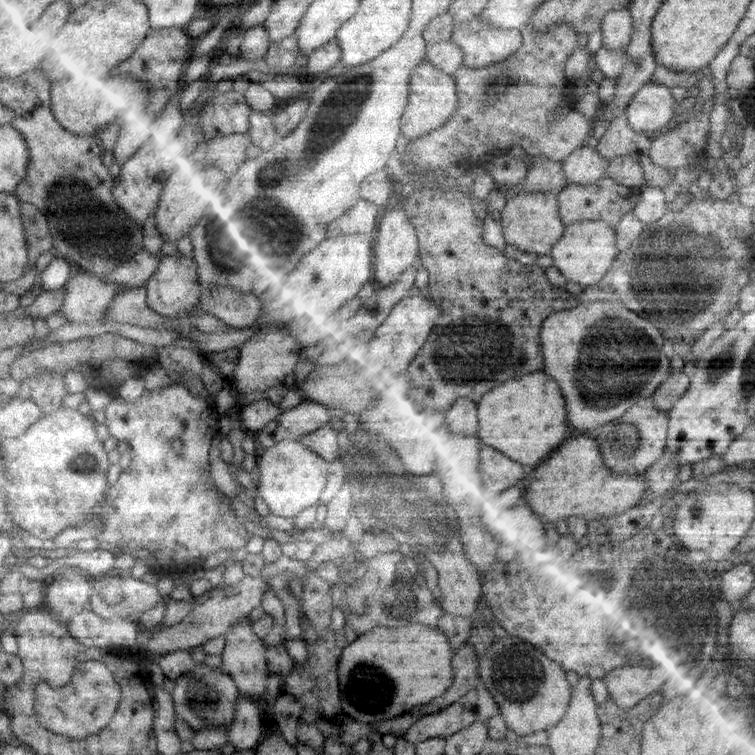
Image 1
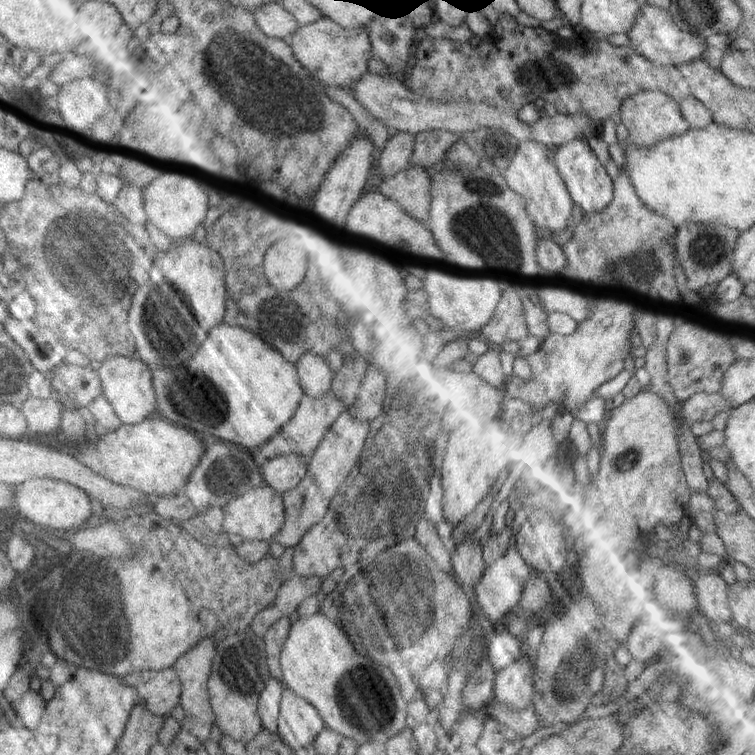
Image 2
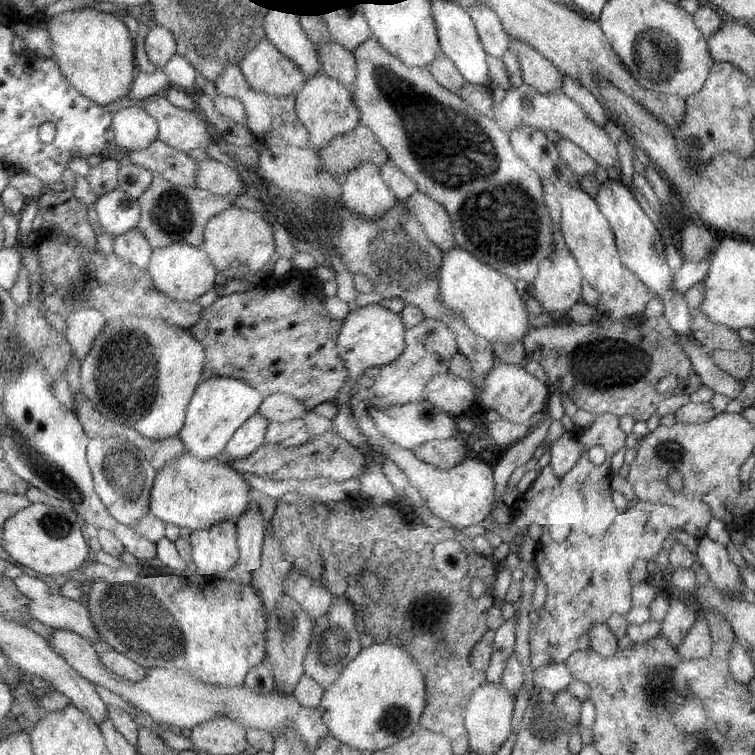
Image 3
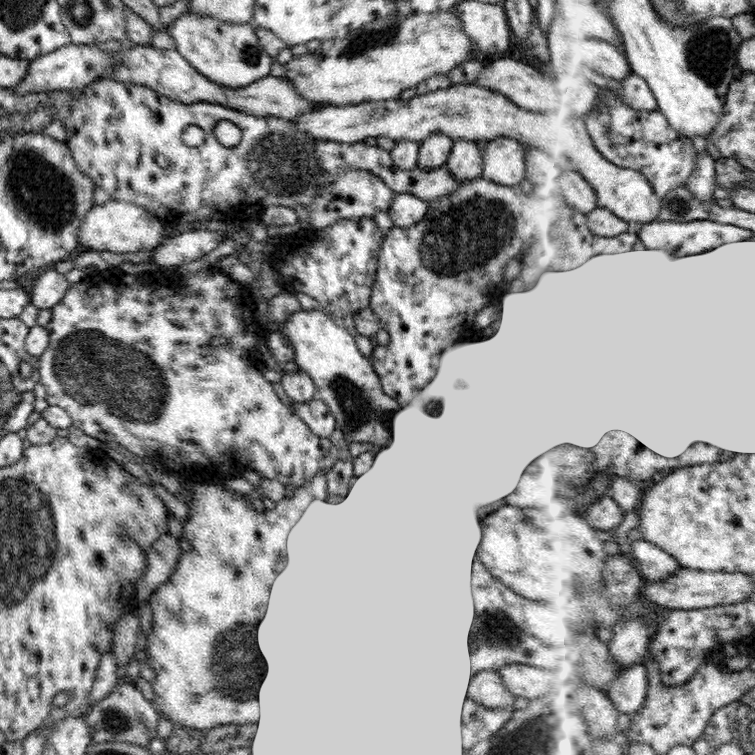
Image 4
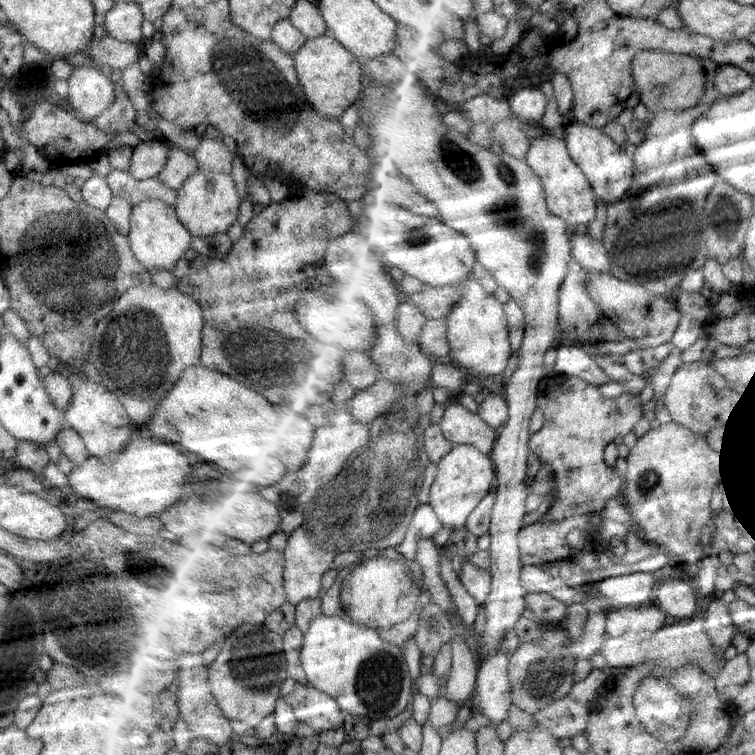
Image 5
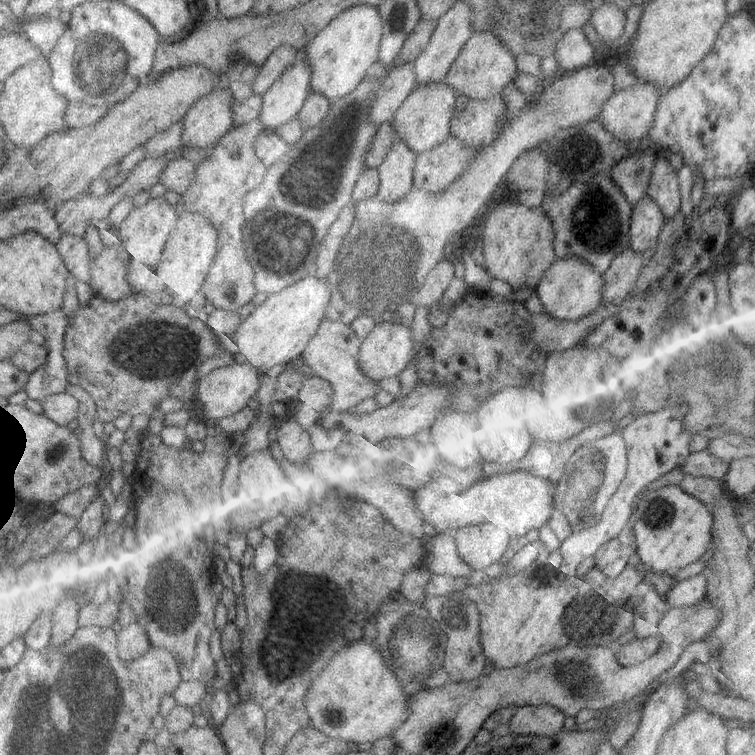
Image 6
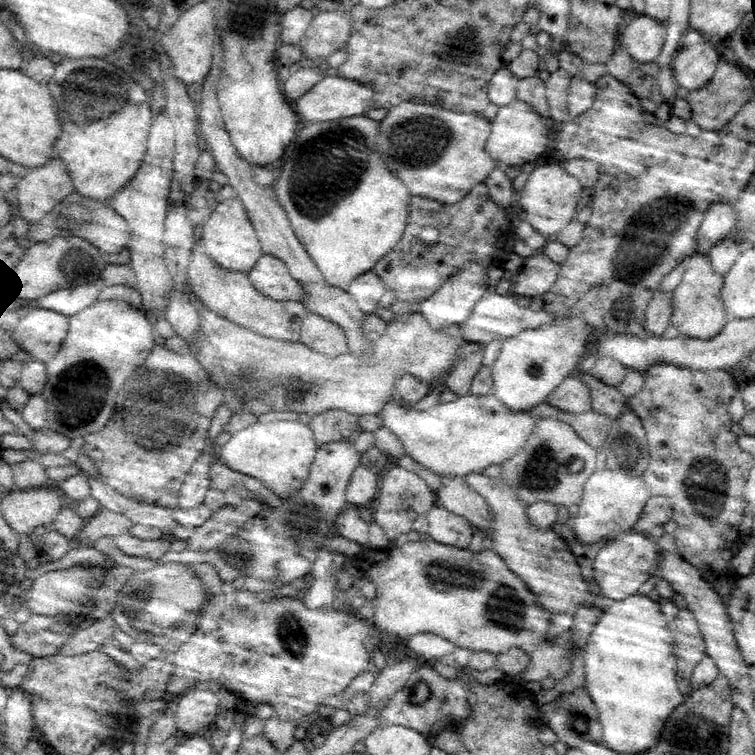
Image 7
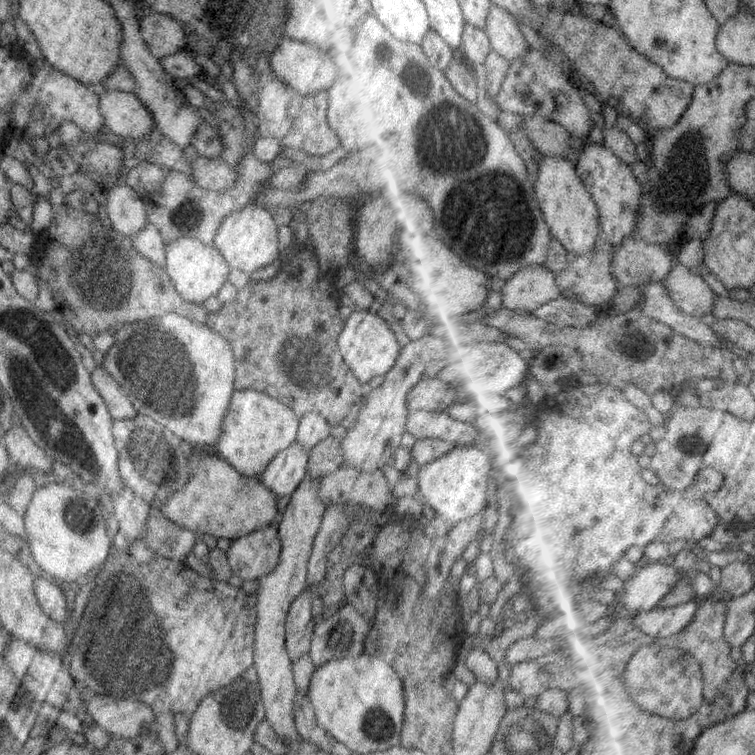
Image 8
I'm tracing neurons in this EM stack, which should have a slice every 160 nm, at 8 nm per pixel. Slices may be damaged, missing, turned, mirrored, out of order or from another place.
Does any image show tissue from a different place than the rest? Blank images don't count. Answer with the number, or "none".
4

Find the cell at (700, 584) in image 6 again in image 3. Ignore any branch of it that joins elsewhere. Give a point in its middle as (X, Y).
(36, 589)

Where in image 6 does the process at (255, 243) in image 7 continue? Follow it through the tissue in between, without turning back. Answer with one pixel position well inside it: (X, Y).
(480, 546)

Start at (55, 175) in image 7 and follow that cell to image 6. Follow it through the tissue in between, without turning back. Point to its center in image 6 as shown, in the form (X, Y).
(632, 654)

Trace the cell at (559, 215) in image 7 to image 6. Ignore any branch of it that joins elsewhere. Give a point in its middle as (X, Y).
(517, 246)

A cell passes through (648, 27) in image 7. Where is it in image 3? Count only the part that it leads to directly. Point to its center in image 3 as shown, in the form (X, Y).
(134, 131)

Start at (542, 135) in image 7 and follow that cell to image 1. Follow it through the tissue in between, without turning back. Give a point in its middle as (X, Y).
(587, 250)

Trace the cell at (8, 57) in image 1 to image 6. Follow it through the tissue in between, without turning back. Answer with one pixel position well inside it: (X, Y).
(2, 56)

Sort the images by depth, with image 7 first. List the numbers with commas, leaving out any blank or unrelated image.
7, 2, 5, 1, 8, 3, 6

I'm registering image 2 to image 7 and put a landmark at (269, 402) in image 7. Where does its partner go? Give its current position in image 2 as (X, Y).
(412, 473)

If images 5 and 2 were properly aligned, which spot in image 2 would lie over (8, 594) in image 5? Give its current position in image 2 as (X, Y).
(31, 589)

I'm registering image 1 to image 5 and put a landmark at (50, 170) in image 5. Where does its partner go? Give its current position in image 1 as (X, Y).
(705, 177)

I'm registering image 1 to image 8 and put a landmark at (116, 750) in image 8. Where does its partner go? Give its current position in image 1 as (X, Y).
(646, 718)

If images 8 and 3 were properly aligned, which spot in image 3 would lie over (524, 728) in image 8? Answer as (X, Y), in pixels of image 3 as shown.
(545, 709)

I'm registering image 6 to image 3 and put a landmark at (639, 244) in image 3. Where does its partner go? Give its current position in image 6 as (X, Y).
(141, 244)

